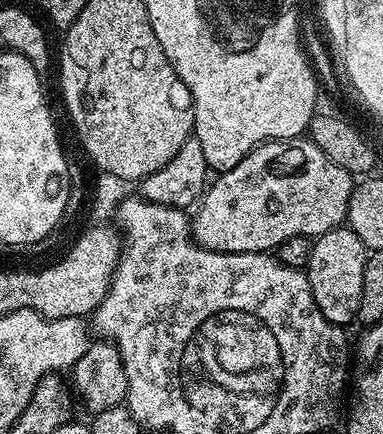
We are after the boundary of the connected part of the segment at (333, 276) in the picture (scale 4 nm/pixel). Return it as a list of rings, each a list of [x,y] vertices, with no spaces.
[[[347,226],[333,228],[331,231],[323,233],[312,241],[312,245],[307,275],[311,282],[311,294],[315,298],[315,306],[319,306],[319,311],[322,312],[323,318],[327,318],[327,322],[349,326],[349,323],[354,323],[357,320],[359,298],[363,298],[363,270],[367,259],[366,246]]]

